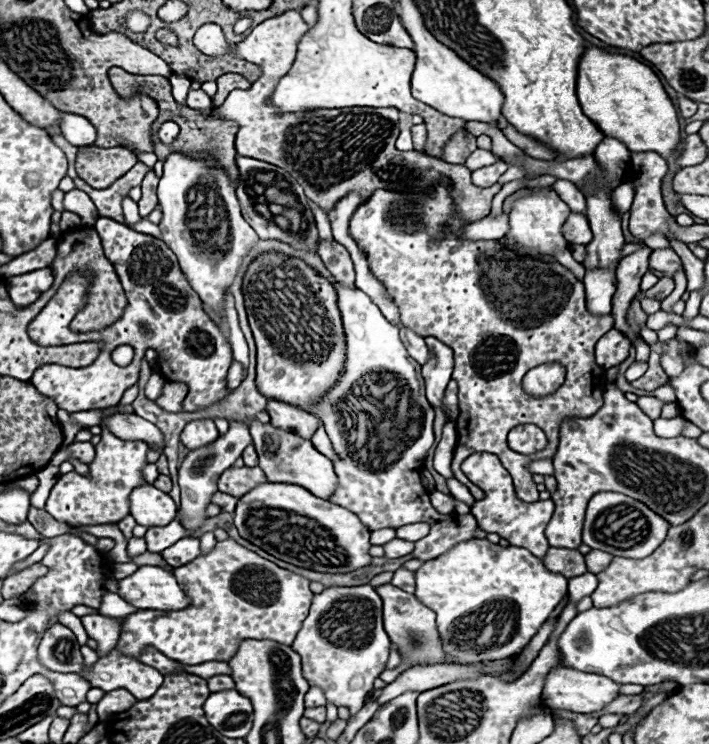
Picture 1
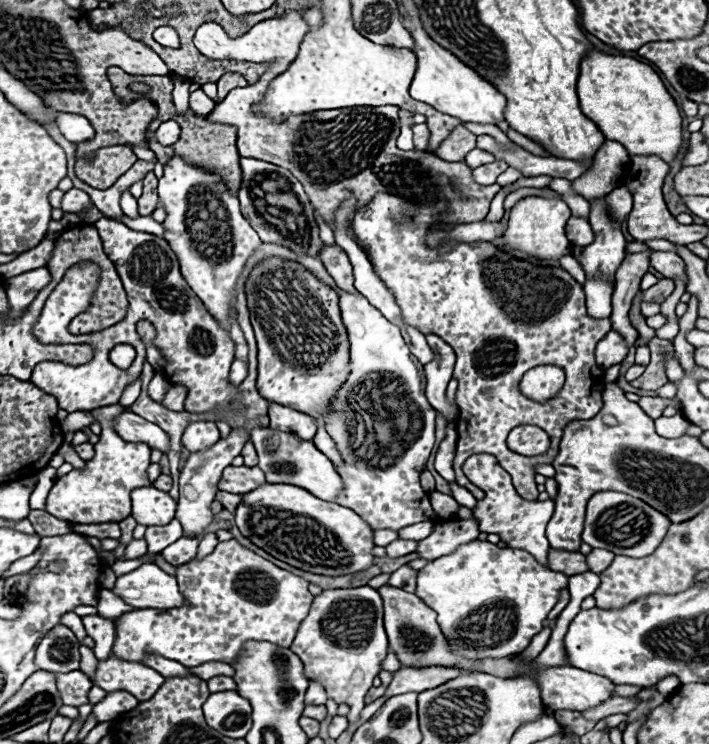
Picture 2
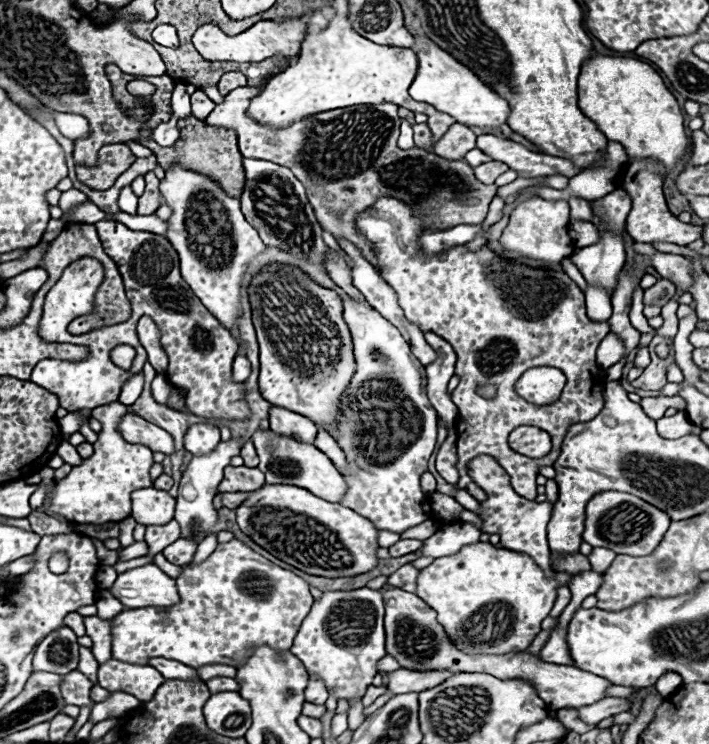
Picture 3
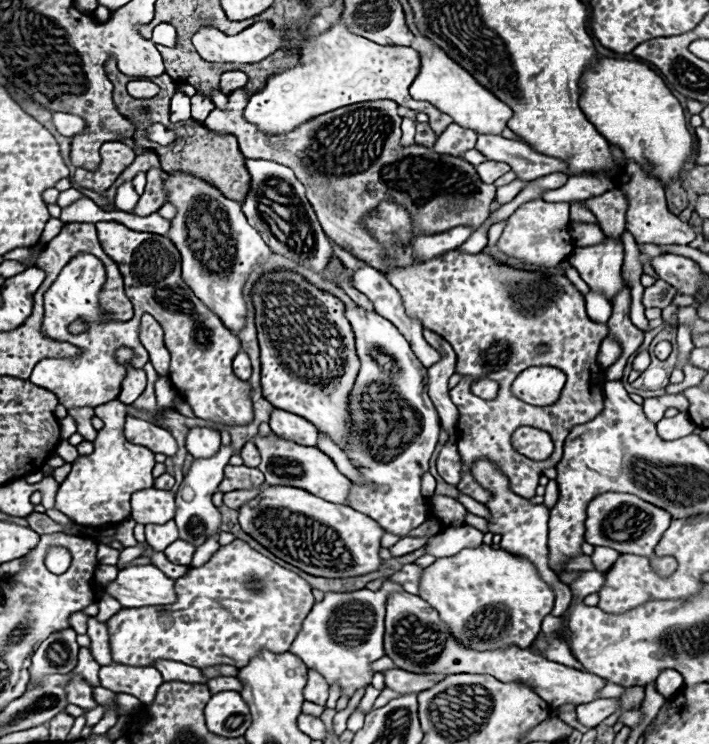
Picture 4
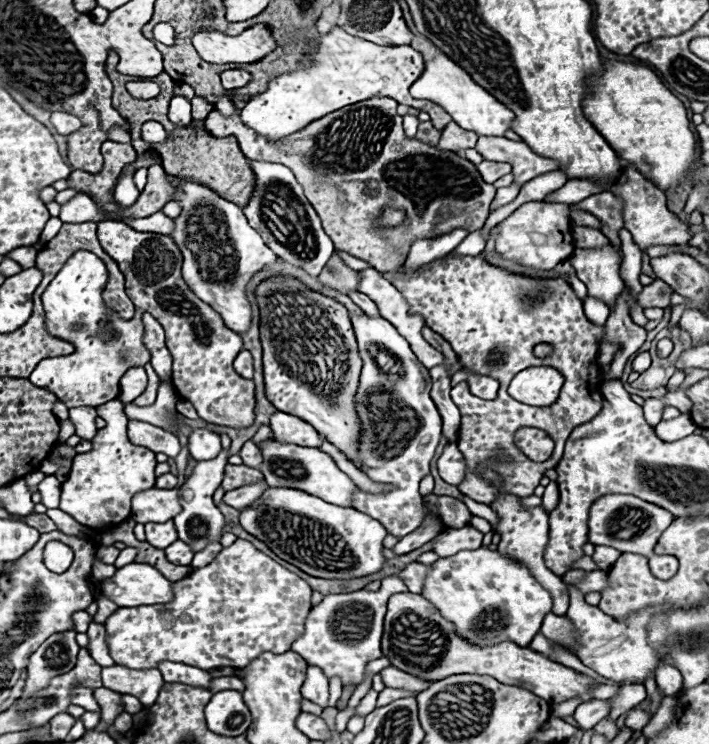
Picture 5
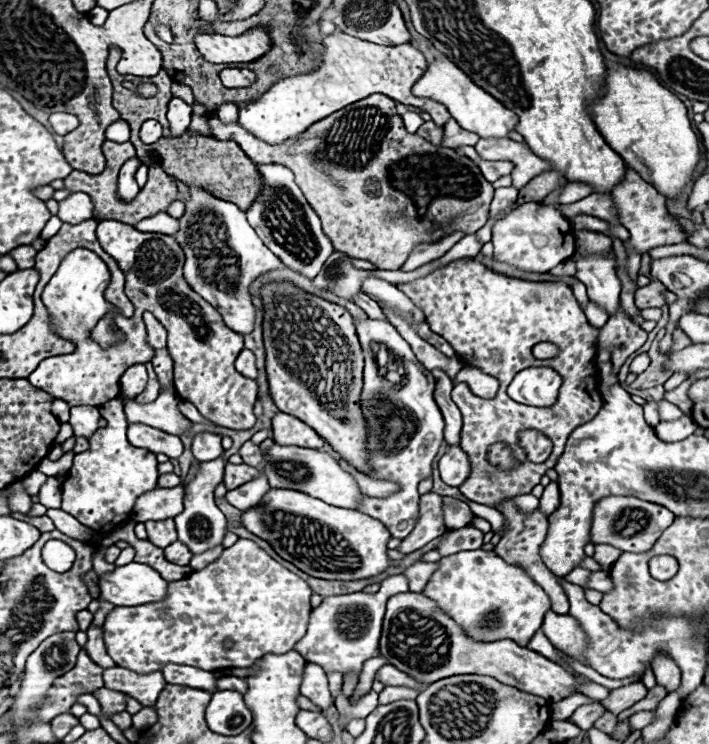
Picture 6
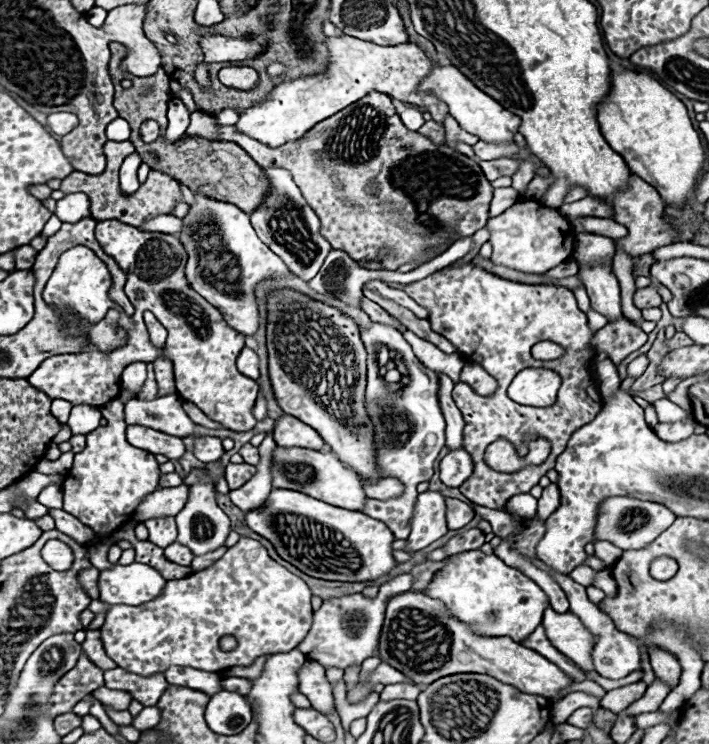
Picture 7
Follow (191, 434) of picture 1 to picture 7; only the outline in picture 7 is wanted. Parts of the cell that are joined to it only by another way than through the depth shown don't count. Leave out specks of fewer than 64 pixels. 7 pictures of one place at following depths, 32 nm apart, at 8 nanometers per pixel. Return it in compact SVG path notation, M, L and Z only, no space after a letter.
M204 436L204 438L196 438L194 444L194 454L198 460L202 462L216 462L222 458L224 448L222 448L222 440L220 438L212 438L212 436Z

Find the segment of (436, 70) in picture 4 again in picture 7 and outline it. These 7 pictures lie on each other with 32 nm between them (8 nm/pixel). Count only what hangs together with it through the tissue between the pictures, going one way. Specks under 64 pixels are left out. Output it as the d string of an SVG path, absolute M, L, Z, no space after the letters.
M436 62L432 74L420 84L422 92L432 92L440 100L444 100L450 108L450 114L460 122L460 126L478 136L482 142L492 142L492 144L504 144L504 142L514 142L514 134L520 128L520 118L502 108L494 98L484 94L480 88L476 88L456 66L444 62Z

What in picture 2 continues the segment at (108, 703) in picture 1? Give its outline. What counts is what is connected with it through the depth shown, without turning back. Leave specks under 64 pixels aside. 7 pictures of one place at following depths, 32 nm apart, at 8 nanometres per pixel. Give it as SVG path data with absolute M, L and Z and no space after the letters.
M116 690L116 692L110 692L102 702L94 704L92 714L96 716L96 722L106 722L106 720L114 720L120 714L132 710L136 704L138 700L132 694L124 690Z

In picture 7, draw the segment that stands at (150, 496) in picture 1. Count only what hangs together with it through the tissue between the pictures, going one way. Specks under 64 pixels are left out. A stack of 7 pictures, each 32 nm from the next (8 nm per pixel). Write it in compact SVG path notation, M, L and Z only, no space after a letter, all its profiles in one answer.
M176 486L176 488L160 488L152 494L148 494L140 506L134 512L136 520L150 520L150 518L160 518L160 516L176 516L188 500L188 486Z

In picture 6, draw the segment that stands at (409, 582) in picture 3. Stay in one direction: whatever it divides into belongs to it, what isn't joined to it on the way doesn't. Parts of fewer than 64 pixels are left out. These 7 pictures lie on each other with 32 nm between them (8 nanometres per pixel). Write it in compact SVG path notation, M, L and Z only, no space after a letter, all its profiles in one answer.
M416 562L412 564L404 574L408 574L410 580L410 590L412 592L422 592L424 586L428 584L428 578L436 570L436 562Z

